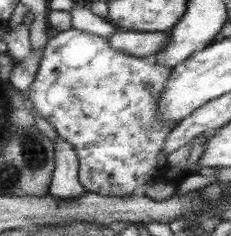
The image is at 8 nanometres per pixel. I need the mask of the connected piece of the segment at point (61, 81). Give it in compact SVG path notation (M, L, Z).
M74 28L47 40L36 79L27 90L28 98L40 118L54 126L57 136L64 138L76 150L80 163L78 178L86 192L122 197L139 194L158 177L162 168L169 166L162 147L177 124L157 119L159 101L172 74L172 70L166 67L153 59L116 50L107 38Z

